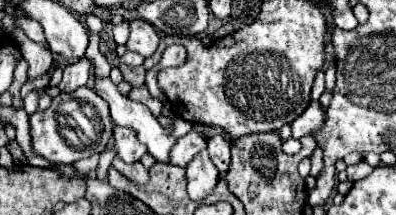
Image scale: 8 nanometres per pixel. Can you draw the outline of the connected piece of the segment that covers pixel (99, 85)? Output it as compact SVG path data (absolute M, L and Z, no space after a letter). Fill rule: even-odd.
M95 78L95 92L109 104L111 118L115 120L115 124L117 124L117 126L129 126L129 128L133 128L133 130L137 132L137 138L141 140L141 144L147 146L147 152L149 152L157 162L169 162L169 152L171 152L173 144L175 144L181 136L185 136L187 132L193 130L193 124L191 124L191 122L185 122L185 120L181 120L181 118L173 118L173 128L167 130L165 126L161 126L161 124L157 122L157 118L151 114L149 108L145 108L143 104L133 102L133 100L129 100L127 96L119 94L117 86L115 86L109 78L105 78L105 80L97 80L97 78Z

